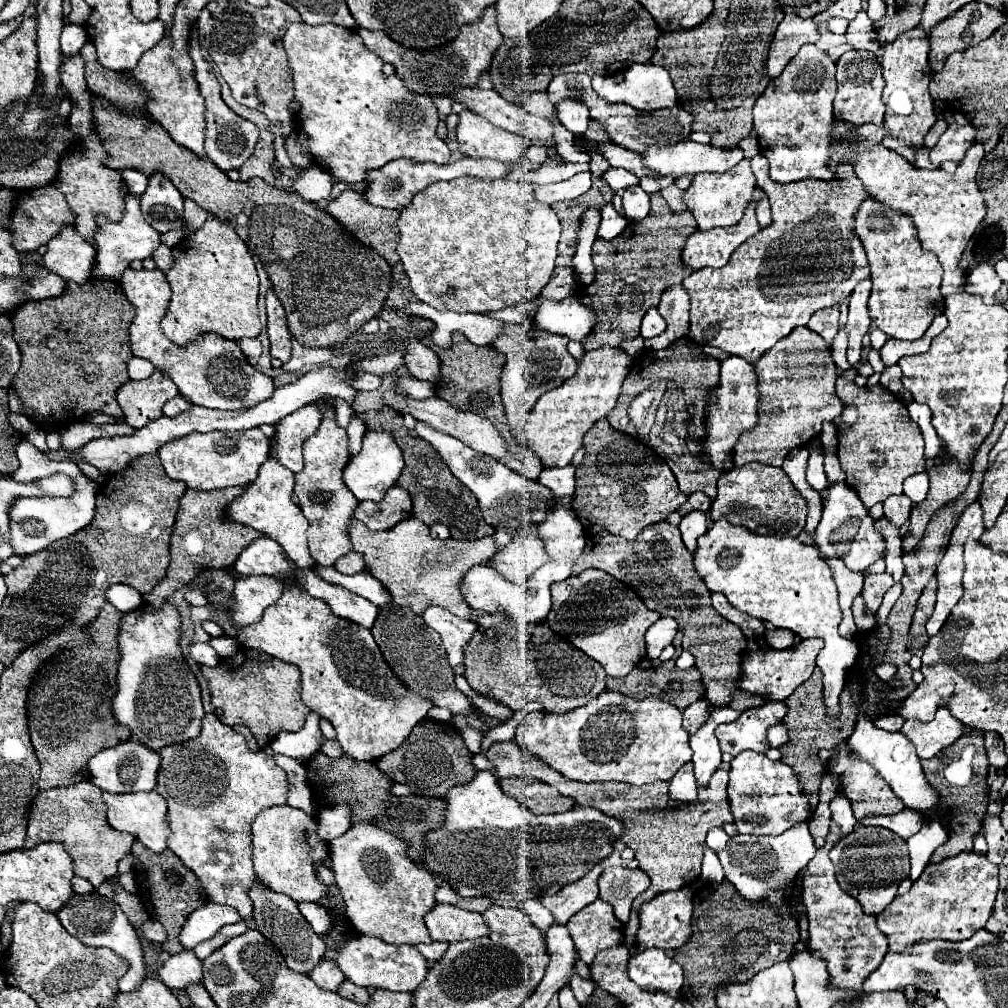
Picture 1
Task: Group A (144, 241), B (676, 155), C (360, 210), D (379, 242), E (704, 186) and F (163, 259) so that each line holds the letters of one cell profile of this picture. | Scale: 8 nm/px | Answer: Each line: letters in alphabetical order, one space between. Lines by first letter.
A
B
C D
E
F

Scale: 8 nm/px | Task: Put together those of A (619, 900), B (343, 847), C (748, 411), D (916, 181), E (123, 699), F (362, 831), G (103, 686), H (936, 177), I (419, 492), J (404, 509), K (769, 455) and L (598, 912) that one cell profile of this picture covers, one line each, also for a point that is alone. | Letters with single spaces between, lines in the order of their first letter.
A
B F
C
D H
E
G
I
J
K
L

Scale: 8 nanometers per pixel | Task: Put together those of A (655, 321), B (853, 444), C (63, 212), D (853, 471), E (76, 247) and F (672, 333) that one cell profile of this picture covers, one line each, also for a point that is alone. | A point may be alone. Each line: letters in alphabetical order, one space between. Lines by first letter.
A
B D
C
E
F

